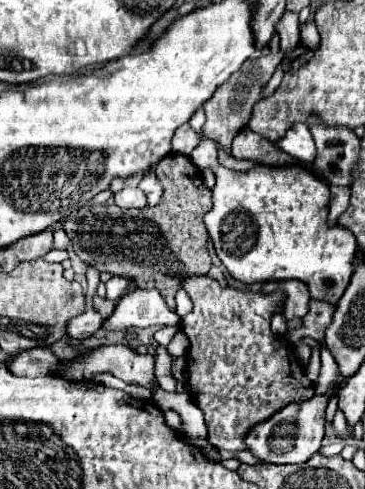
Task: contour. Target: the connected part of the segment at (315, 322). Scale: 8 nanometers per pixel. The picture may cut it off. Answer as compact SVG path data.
M311 300L311 310L309 314L303 318L303 328L293 330L289 334L289 340L293 344L297 344L303 336L311 336L317 342L323 342L325 330L331 324L335 314L335 304L325 302L325 300Z

